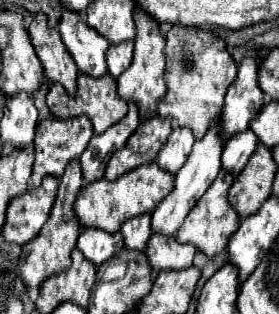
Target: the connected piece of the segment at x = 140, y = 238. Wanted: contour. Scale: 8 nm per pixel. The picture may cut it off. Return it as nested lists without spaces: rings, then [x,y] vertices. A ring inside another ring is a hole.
[[[138,215],[136,219],[128,219],[128,223],[124,223],[120,233],[122,233],[124,243],[126,243],[128,249],[144,251],[148,239],[152,235],[148,223],[150,223],[150,215]]]

